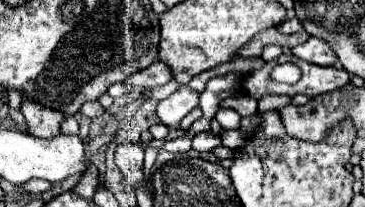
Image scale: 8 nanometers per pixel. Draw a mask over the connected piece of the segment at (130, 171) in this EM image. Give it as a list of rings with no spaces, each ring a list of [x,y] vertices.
[[[119,143],[115,151],[115,161],[123,171],[125,179],[133,187],[145,187],[143,173],[143,147],[135,143]]]

